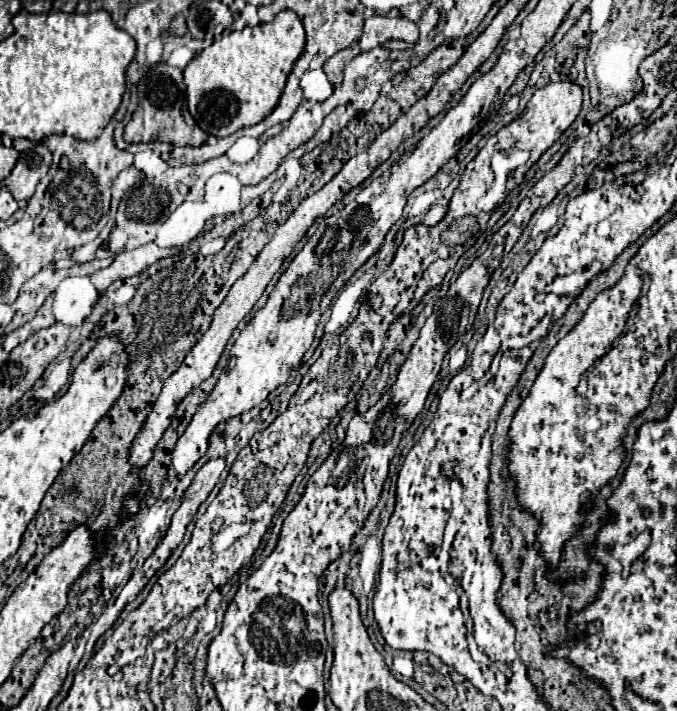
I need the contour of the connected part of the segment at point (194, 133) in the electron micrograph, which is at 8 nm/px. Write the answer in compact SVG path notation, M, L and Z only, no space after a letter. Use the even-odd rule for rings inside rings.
M166 62L152 66L138 84L140 106L134 112L130 124L124 130L126 142L168 142L176 146L200 146L206 142L208 134L200 130L186 106L186 86L182 80L182 70L170 68Z

